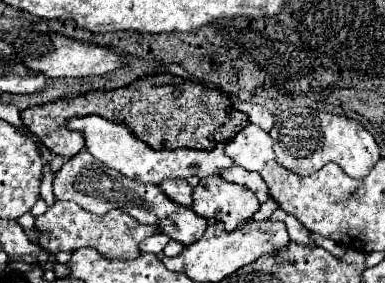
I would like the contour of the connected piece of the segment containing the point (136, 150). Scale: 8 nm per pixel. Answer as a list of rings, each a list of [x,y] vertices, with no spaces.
[[[87,115],[87,117],[73,117],[67,121],[71,131],[79,131],[85,137],[85,149],[101,161],[105,167],[119,171],[121,175],[135,179],[139,183],[161,183],[163,179],[185,179],[189,175],[197,177],[209,177],[209,175],[219,175],[219,169],[231,167],[233,161],[223,153],[225,143],[219,143],[211,151],[197,151],[197,149],[161,149],[153,151],[149,145],[133,137],[131,131],[127,131],[125,125],[111,123],[99,115]]]

